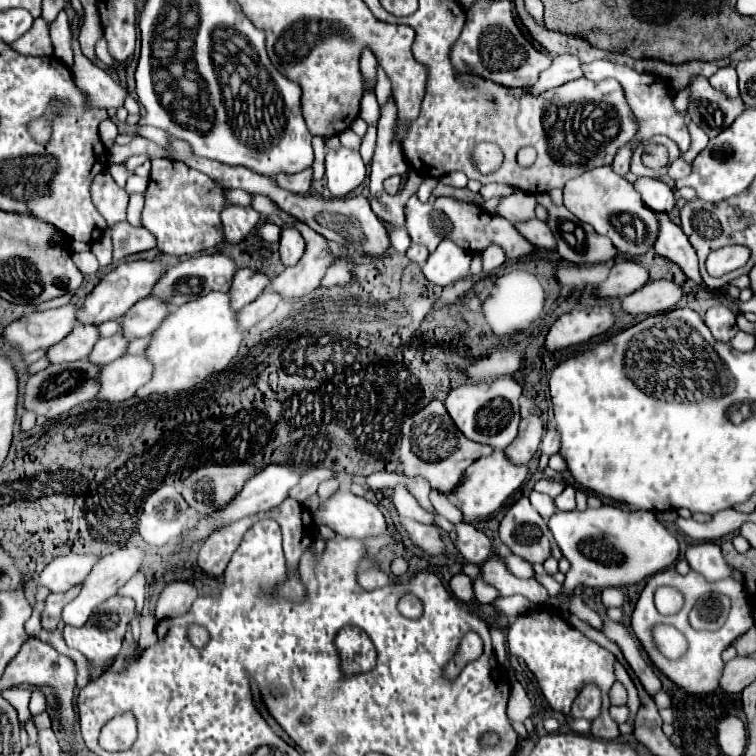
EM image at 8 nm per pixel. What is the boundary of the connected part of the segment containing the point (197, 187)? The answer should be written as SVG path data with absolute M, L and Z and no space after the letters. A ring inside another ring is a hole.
M169 158L153 160L141 220L143 226L157 238L157 248L161 252L175 256L191 256L221 244L223 226L219 214L225 206L225 188L209 180L209 176L191 170L183 162L175 162Z

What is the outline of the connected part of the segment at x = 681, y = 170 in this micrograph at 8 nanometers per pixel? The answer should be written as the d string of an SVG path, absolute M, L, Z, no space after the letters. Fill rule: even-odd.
M679 158L677 162L671 162L671 164L669 164L669 176L671 176L673 180L685 178L685 176L689 176L689 174L691 174L691 166L689 166L683 158Z

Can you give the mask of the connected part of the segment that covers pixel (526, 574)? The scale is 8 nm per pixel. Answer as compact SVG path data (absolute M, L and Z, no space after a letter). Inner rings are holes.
M513 554L507 556L505 562L507 562L509 570L515 576L519 576L519 578L535 578L535 570L533 570L533 564L531 562L527 562L527 560L519 558L519 556L513 556Z

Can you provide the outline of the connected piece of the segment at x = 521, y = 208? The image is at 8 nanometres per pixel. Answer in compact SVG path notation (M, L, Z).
M515 190L511 196L501 200L501 204L497 208L497 214L505 216L509 222L517 224L517 222L535 218L535 206L537 206L537 200L535 200L533 194Z

